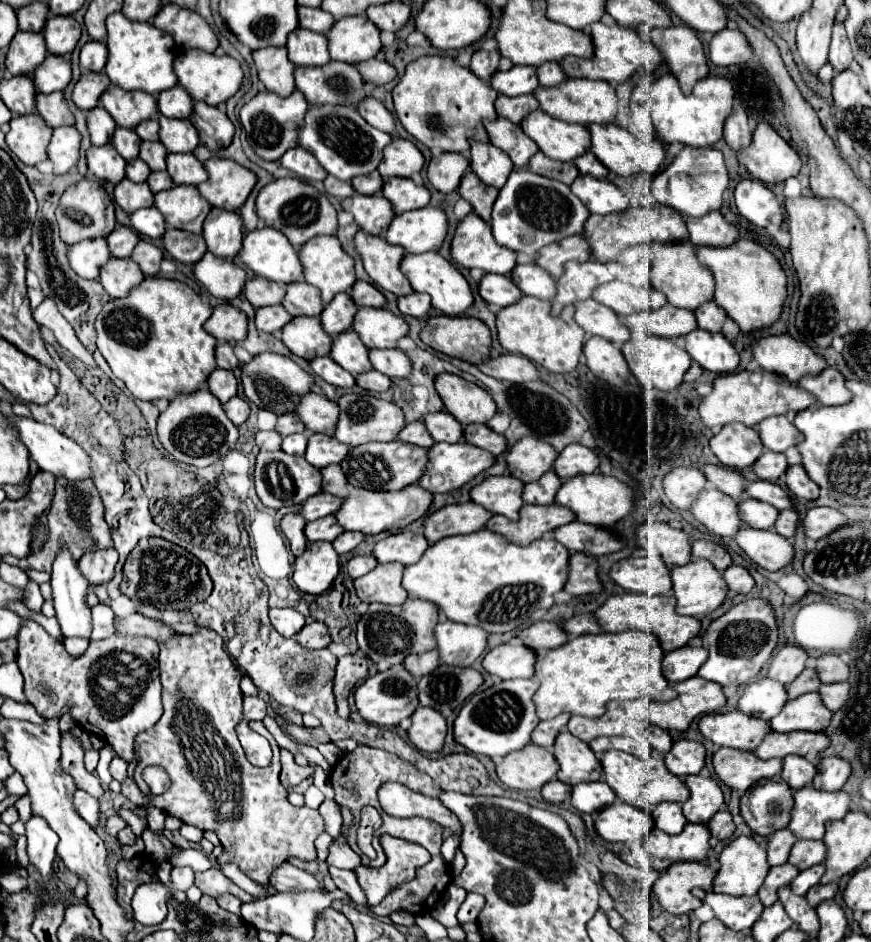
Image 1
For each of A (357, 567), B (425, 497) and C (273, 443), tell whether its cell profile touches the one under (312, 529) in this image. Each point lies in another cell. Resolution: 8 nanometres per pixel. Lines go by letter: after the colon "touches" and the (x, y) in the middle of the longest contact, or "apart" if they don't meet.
A: apart
B: touches (338, 522)
C: apart

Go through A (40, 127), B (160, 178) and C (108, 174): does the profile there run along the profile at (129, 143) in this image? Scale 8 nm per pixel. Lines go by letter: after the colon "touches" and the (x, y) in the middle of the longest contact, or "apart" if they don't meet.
A: apart
B: apart
C: touches (118, 152)

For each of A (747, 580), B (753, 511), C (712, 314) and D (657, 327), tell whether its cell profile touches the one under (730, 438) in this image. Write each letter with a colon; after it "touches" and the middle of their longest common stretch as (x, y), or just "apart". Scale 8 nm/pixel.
A: apart
B: apart
C: apart
D: apart

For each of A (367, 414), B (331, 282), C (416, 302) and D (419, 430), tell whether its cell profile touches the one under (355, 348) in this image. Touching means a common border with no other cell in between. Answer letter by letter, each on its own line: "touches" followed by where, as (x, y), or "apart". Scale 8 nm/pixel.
A: apart
B: apart
C: apart
D: apart

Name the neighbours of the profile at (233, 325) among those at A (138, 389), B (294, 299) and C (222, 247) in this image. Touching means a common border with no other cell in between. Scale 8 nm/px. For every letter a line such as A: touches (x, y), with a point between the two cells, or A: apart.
A: touches (206, 329)
B: apart
C: apart

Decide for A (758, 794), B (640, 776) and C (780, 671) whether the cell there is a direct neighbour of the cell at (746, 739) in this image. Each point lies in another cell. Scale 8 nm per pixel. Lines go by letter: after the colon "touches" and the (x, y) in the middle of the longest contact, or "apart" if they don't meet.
A: apart
B: apart
C: apart

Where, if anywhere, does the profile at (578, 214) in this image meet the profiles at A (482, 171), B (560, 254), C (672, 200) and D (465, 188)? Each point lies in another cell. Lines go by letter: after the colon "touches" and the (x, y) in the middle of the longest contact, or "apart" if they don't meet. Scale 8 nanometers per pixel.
A: touches (507, 179)
B: touches (540, 250)
C: apart
D: touches (493, 205)

